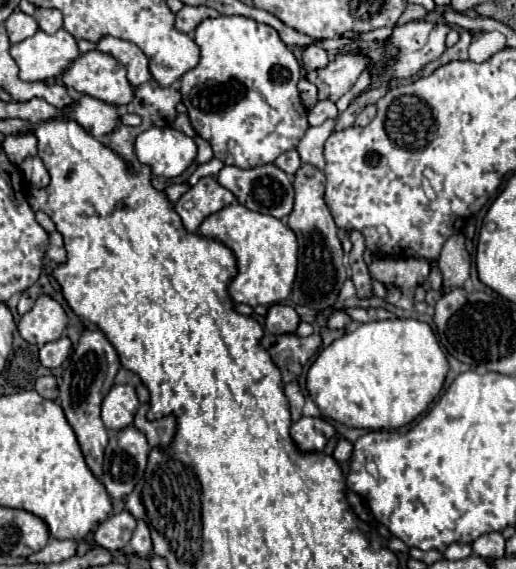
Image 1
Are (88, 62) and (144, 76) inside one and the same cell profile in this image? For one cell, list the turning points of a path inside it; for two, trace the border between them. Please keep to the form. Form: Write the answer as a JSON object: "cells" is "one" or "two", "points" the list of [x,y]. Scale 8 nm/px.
{"cells":"two","points":[[94,47],[98,51],[110,53],[110,55],[113,55],[118,60],[118,63],[121,63],[126,68],[128,81],[135,88]]}

